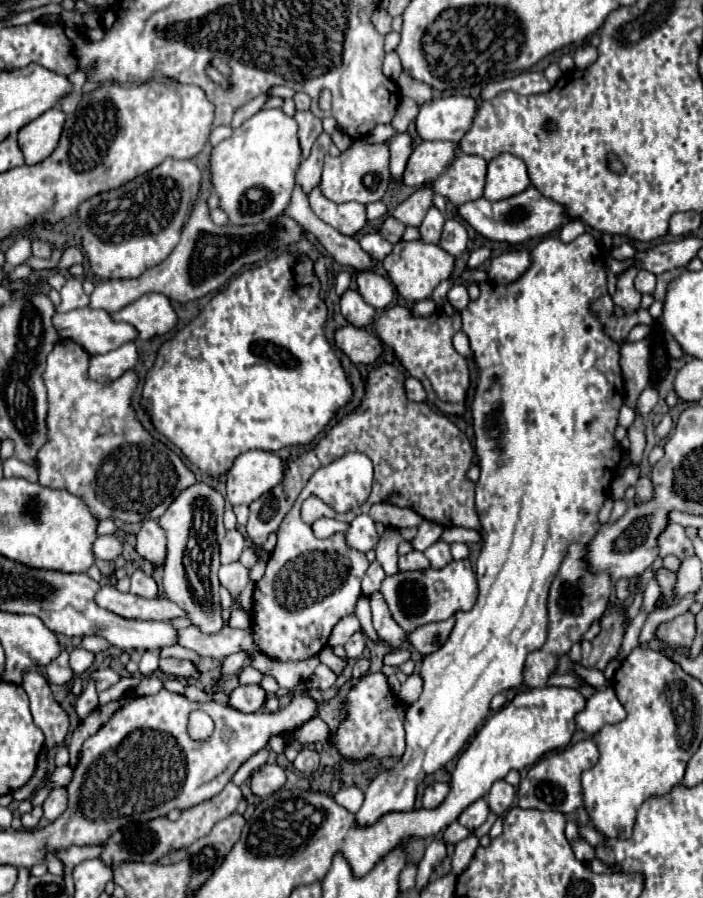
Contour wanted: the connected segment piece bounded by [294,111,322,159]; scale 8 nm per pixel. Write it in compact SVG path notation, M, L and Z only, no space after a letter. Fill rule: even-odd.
M296 111L294 119L298 123L298 137L300 137L300 147L302 147L302 157L306 159L310 155L312 143L322 133L322 121L318 117L314 117L310 111Z

